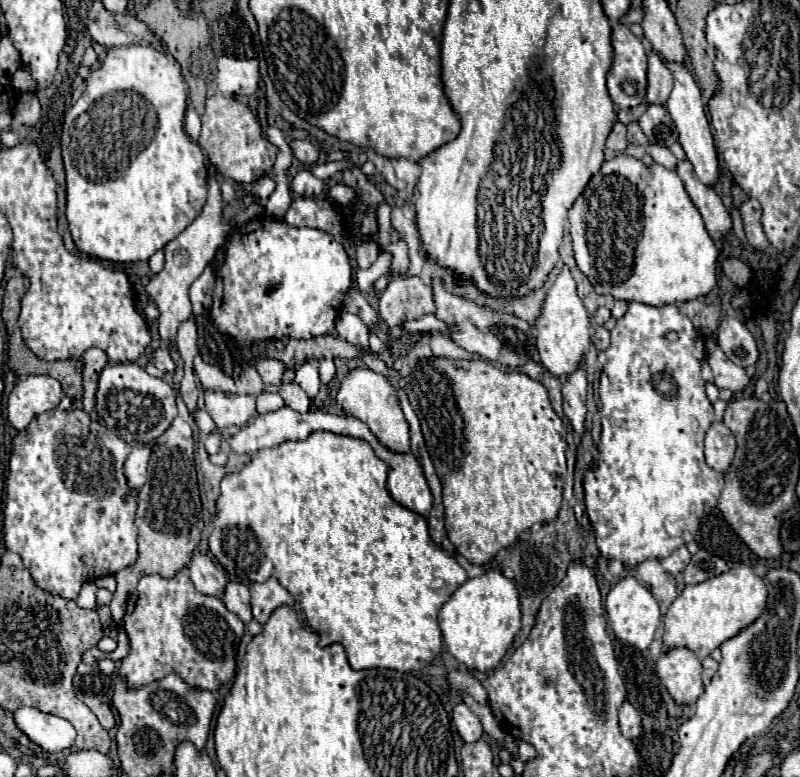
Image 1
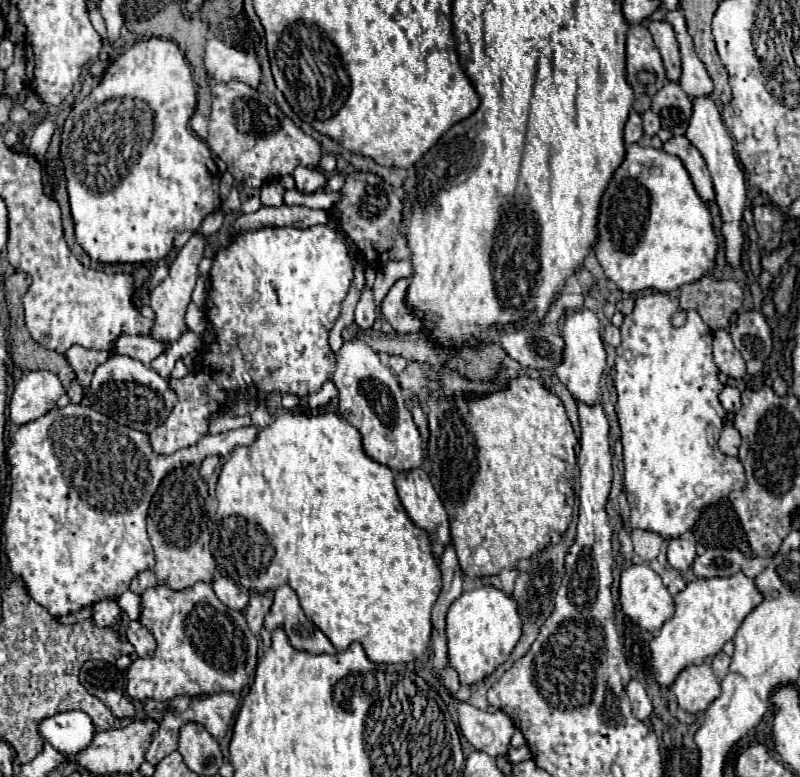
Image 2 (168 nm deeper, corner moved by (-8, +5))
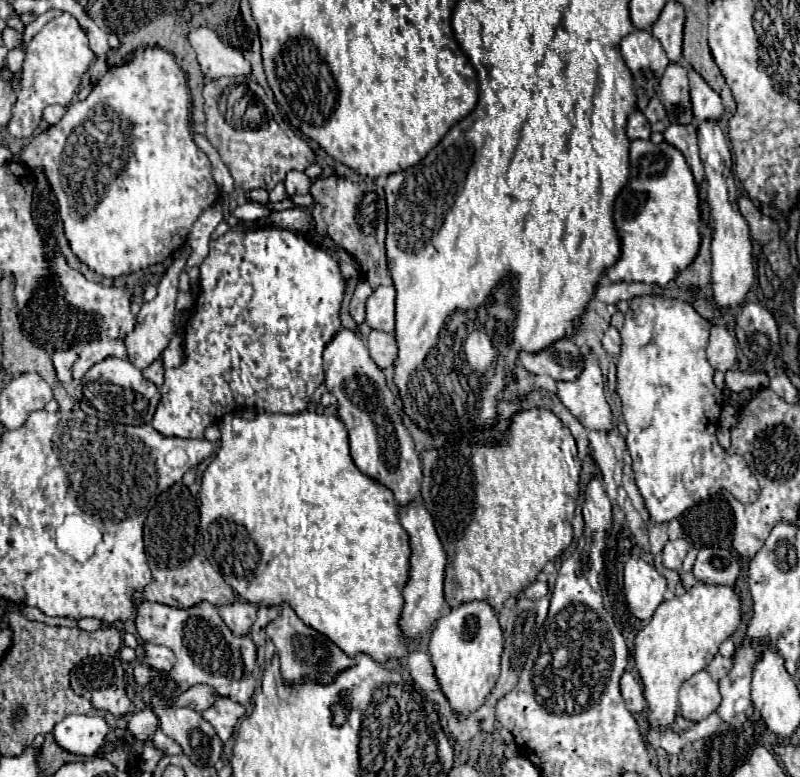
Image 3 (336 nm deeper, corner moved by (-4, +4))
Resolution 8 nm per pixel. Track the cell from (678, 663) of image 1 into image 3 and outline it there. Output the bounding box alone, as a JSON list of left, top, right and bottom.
[679,671,721,721]

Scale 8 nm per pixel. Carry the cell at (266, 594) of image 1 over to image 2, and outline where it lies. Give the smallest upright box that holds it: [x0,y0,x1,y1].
[265,586,337,654]

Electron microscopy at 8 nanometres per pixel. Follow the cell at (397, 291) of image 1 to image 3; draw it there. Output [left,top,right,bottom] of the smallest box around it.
[365,287,395,333]

